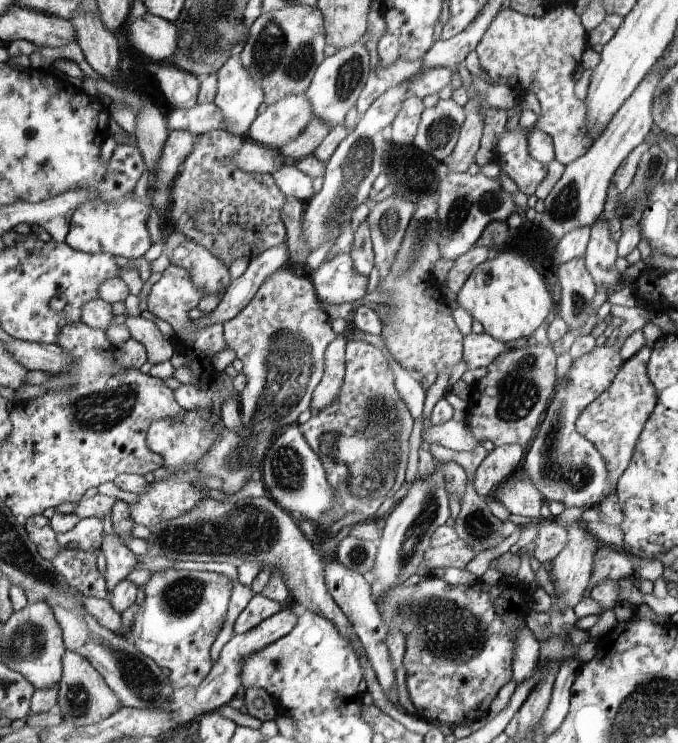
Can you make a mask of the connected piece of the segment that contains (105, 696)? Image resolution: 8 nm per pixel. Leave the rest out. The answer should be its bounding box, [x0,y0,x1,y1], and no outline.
[57,651,121,727]

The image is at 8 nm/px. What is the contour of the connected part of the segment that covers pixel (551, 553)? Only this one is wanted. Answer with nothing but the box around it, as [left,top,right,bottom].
[531,519,568,566]

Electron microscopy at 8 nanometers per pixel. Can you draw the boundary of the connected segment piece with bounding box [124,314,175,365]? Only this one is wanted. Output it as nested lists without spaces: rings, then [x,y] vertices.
[[[128,314],[124,322],[130,336],[146,348],[148,361],[151,364],[159,364],[171,360],[175,349],[169,340],[166,340],[156,324],[140,316],[131,316]]]

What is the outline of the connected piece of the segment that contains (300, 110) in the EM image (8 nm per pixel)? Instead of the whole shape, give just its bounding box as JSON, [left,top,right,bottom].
[246,92,314,150]

